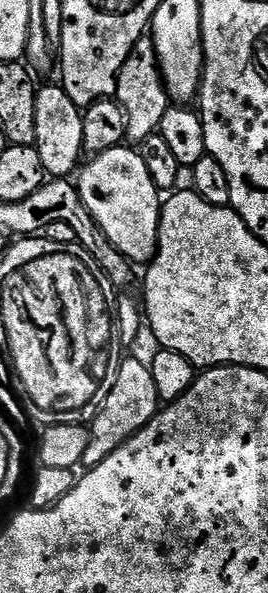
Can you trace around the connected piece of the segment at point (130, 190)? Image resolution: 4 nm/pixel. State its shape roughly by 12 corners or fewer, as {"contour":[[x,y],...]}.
{"contour":[[140,151],[96,153],[81,200],[120,253],[149,263],[163,202]]}

